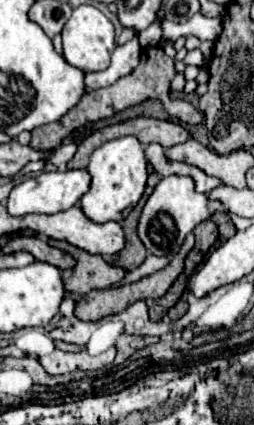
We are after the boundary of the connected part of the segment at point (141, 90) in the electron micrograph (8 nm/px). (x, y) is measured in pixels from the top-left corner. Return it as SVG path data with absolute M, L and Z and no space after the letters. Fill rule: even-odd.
M158 46L146 48L142 52L138 68L134 68L128 76L120 78L116 84L112 84L108 88L98 88L98 90L86 92L82 96L82 100L78 102L78 106L74 106L62 120L46 124L46 126L40 126L40 128L34 128L32 130L32 142L30 142L30 146L32 148L40 148L40 150L56 148L56 146L60 146L60 142L62 142L64 136L68 136L72 130L76 130L76 128L80 128L80 126L84 126L88 122L96 122L100 118L110 118L116 112L120 112L124 108L130 108L130 106L136 106L136 104L140 104L144 100L168 102L170 100L170 96L168 96L168 92L170 92L170 80L174 76L176 76L174 60L170 56L166 56L162 52L162 48L158 48Z

